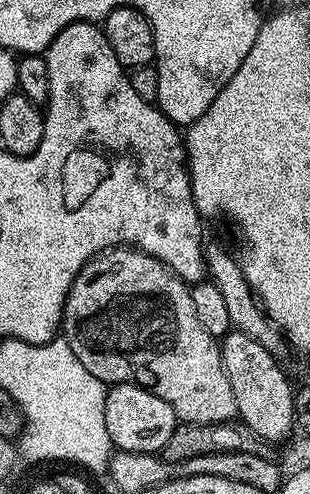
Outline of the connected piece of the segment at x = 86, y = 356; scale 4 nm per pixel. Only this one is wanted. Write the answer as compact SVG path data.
M120 246L93 257L79 271L69 290L67 301L63 307L61 336L67 341L69 350L73 350L73 354L77 354L81 366L85 366L85 370L89 370L89 374L93 374L93 378L102 380L108 386L130 382L157 394L157 398L165 398L165 402L169 402L169 406L173 406L176 417L184 424L226 424L236 419L237 402L233 402L233 386L229 386L229 378L225 378L225 366L221 362L221 354L219 353L220 341L211 336L209 330L205 330L205 326L201 326L201 321L198 320L193 307L191 289L187 281L182 280L172 268L167 264L162 264L155 256L140 252L137 248Z

